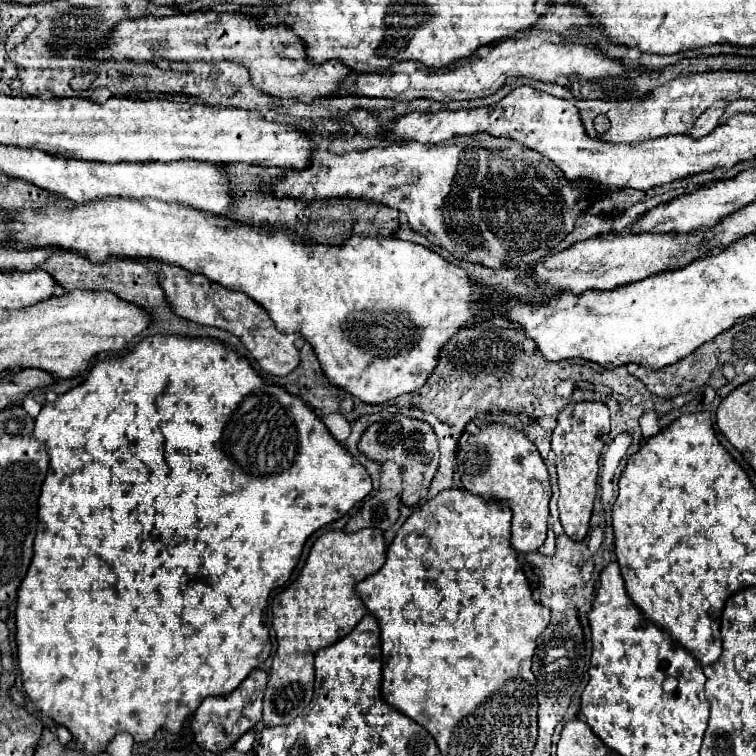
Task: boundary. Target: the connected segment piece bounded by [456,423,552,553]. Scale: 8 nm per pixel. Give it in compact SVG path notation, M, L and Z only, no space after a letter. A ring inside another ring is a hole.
M506 423L484 425L476 435L472 435L458 449L456 473L460 475L460 481L462 481L466 491L470 491L474 495L482 495L488 501L506 501L510 505L510 509L514 513L514 519L512 519L512 547L518 553L538 551L538 547L544 543L546 531L548 531L548 501L550 501L552 489L550 489L550 477L548 477L546 465L544 465L538 449L536 449L536 445L522 431L516 431Z

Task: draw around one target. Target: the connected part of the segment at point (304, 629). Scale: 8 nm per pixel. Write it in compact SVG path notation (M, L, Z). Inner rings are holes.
M376 527L362 529L356 533L328 531L314 541L306 565L298 575L298 579L272 601L272 613L274 613L272 627L276 631L278 651L274 655L274 667L270 671L270 679L264 695L264 719L262 719L264 725L268 727L290 725L310 703L314 691L314 653L346 637L358 625L358 621L368 613L366 605L356 593L356 585L362 579L370 577L372 573L380 571L384 561L386 561L386 541L384 541L384 533Z

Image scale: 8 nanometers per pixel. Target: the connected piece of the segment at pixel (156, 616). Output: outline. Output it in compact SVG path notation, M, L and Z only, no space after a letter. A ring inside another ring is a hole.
M152 335L152 337L146 337L142 339L132 351L128 351L124 357L116 357L116 359L106 359L106 361L98 361L94 365L94 369L90 369L90 375L88 379L74 387L72 391L64 393L64 397L60 397L58 401L54 403L44 403L42 411L38 413L36 417L36 427L34 427L34 435L38 439L42 439L48 447L48 455L50 455L50 471L44 479L44 487L42 487L42 493L38 499L38 527L36 531L36 541L34 541L34 557L32 557L32 563L30 563L30 569L20 585L20 591L18 591L18 601L16 601L16 643L18 643L18 667L20 667L20 673L22 673L22 685L24 685L24 691L26 695L34 701L34 707L40 715L44 717L50 717L52 721L64 725L74 741L76 741L76 747L86 751L86 753L102 753L108 745L108 741L120 733L120 731L126 731L134 737L136 743L146 743L148 739L154 737L154 733L159 729L166 729L168 731L174 731L178 733L184 725L184 721L188 717L194 715L194 711L200 707L200 703L208 697L208 695L226 695L226 693L232 693L256 667L260 667L260 663L266 661L266 657L270 656L270 636L269 631L262 621L262 615L266 605L268 605L268 597L270 597L270 591L284 585L300 555L302 555L302 549L304 549L304 543L306 539L320 527L340 519L344 513L348 513L358 501L362 501L370 491L372 491L372 481L370 481L370 475L368 471L330 435L330 431L326 429L326 425L322 423L322 419L296 395L290 395L284 387L266 387L266 383L262 381L262 377L250 367L248 359L238 355L236 351L232 349L226 349L222 343L218 341L212 341L212 339L198 339L198 337L182 337L182 335Z

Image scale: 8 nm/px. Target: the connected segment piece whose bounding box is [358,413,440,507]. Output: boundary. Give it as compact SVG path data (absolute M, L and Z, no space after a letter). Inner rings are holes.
M392 415L392 419L384 419L384 421L376 421L372 423L360 443L358 449L372 461L394 461L400 465L402 469L402 479L404 479L404 491L402 491L402 503L408 507L414 507L422 497L426 497L432 477L438 471L438 441L436 441L436 433L434 429L420 419L412 419L406 415Z

